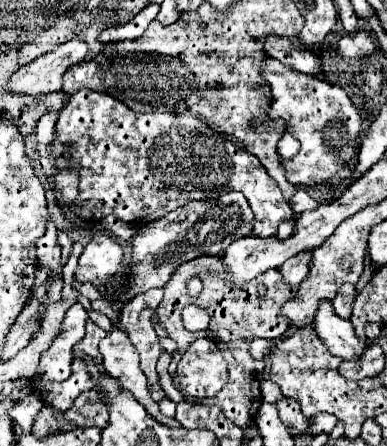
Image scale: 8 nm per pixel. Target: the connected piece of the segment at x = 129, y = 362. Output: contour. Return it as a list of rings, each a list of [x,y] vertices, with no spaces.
[[[113,328],[113,332],[109,332],[101,344],[99,344],[99,352],[103,354],[103,366],[105,372],[109,376],[113,376],[115,380],[119,380],[121,388],[125,388],[127,392],[131,392],[135,396],[135,400],[139,404],[145,406],[145,410],[163,426],[173,426],[179,428],[175,418],[167,418],[161,414],[159,404],[149,396],[147,390],[147,380],[145,374],[139,368],[139,356],[137,350],[133,348],[131,340],[127,338],[125,332],[121,332],[119,328]]]

